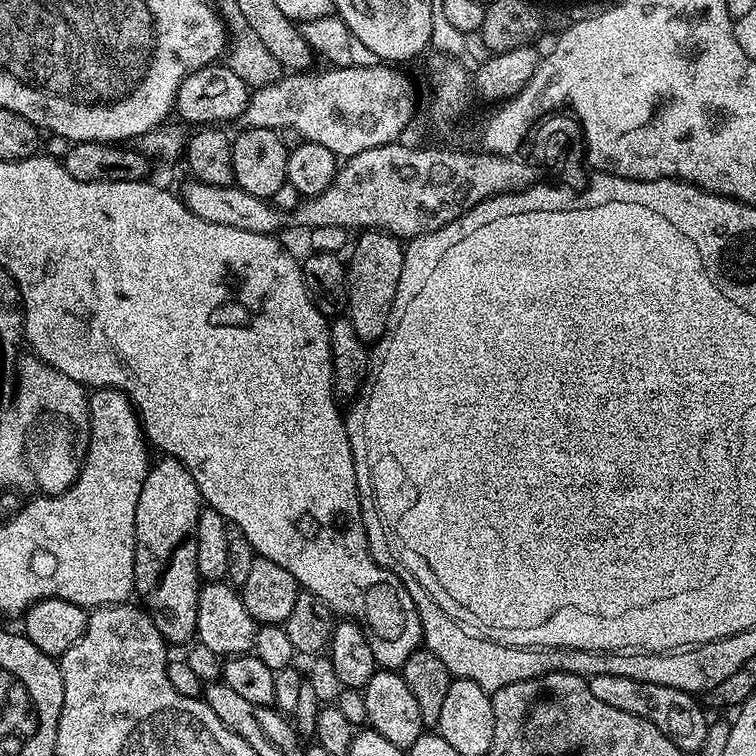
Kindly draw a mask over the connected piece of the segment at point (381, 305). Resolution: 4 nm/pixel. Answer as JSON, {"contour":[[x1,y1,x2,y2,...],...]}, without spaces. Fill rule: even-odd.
{"contour":[[364,230,355,237,351,245,352,261,347,261,348,307,346,319,358,330,358,338,375,342,384,337,384,331,392,321,395,291,398,290,399,275,402,274,405,245,401,237,390,232]]}

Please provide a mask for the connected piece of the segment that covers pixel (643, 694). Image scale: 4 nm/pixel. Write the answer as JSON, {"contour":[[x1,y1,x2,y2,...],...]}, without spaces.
{"contour":[[612,674,589,677,588,685,594,698,601,699,606,706,613,706,616,710,623,710,636,717,646,718,651,724,658,726,674,741,676,748,679,748,681,753,688,754,688,752,698,751,708,738,707,711,701,701,691,693,678,690,676,687,638,682,636,679]]}

